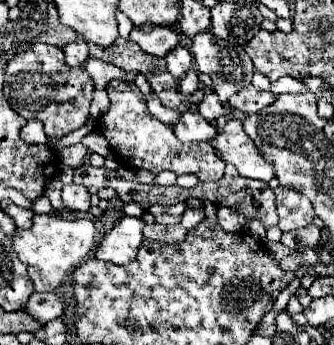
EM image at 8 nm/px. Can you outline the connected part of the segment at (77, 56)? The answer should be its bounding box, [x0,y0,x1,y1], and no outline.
[64,39,90,69]

